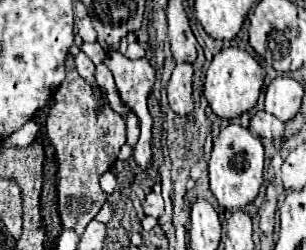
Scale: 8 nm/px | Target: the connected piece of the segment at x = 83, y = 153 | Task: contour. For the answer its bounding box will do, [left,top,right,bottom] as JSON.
[46,56,125,234]

